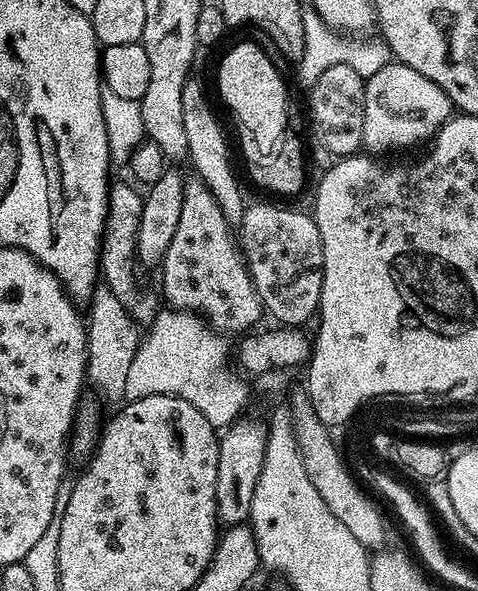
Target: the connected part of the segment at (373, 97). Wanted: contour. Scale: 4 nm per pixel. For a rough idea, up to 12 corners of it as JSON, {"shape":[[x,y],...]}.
{"shape":[[389,62],[365,80],[363,148],[430,141],[453,115],[425,74]]}

